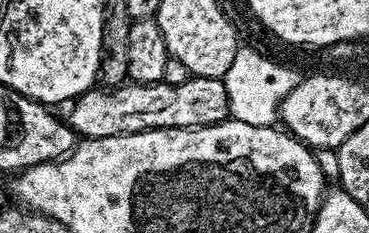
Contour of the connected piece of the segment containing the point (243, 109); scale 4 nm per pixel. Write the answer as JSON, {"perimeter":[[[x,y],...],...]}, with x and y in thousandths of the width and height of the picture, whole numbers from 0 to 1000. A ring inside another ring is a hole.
{"perimeter":[[[653,202],[645,206],[626,288],[615,288],[604,343],[629,515],[675,528],[680,541],[724,541],[753,515],[767,425],[778,425],[778,408],[789,408],[802,373],[810,313],[715,245],[696,210]]]}

